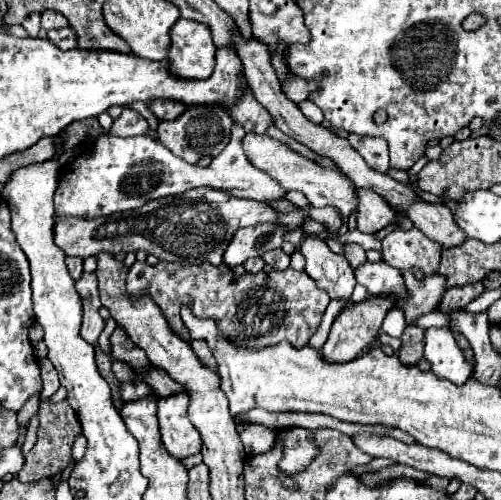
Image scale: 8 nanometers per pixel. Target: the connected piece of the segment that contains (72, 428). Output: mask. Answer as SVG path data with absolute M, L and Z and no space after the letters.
M50 399L46 401L40 401L40 411L38 411L38 417L40 417L40 427L38 427L38 441L36 445L32 447L32 451L26 455L26 463L24 463L24 469L18 473L18 481L24 481L24 483L32 483L32 481L40 481L42 477L56 477L58 473L62 473L62 469L68 467L70 463L70 449L72 449L72 443L74 439L82 433L80 431L80 421L74 413L74 409L66 403L66 401L60 401L60 403L50 403Z

